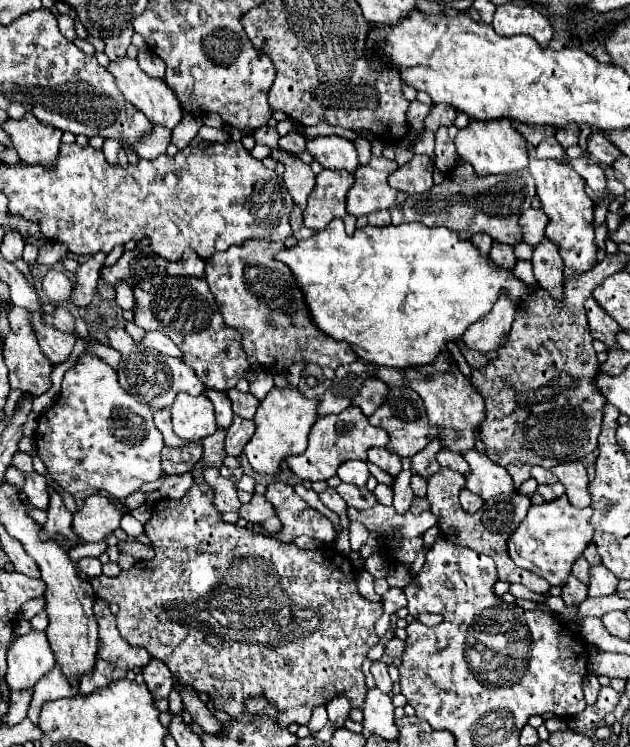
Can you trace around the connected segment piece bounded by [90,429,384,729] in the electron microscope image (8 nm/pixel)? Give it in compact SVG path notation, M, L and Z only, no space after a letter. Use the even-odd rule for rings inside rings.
M218 429L216 433L208 435L202 439L202 447L204 447L204 455L198 461L198 465L194 467L194 479L196 483L192 485L192 489L178 501L174 499L162 499L154 505L152 509L152 517L150 521L144 525L144 533L150 537L152 549L154 549L154 559L152 561L136 561L136 565L130 571L120 571L118 577L106 577L100 575L96 579L92 579L92 587L98 599L108 601L108 603L118 603L120 611L116 615L118 621L118 631L120 635L132 645L132 647L142 647L146 649L152 657L160 659L166 663L166 667L172 671L172 675L180 681L180 683L188 683L192 685L196 691L204 691L210 695L214 707L218 711L226 711L228 715L232 715L234 719L242 721L242 723L252 723L254 717L250 713L246 713L246 699L250 697L264 697L268 699L268 703L272 707L276 707L278 711L278 727L290 727L292 723L298 725L308 725L314 707L318 705L328 705L336 695L346 695L350 699L352 709L364 709L364 701L366 701L366 675L362 671L362 663L368 657L368 651L380 643L380 637L374 631L376 621L382 617L384 607L382 603L372 603L366 597L362 597L356 589L356 569L352 567L350 559L344 557L340 551L336 551L334 547L318 547L314 551L304 551L300 547L296 547L294 543L284 543L276 537L270 535L260 535L254 533L252 529L246 527L238 527L238 525L230 525L222 521L222 515L214 509L212 499L214 493L212 489L206 485L206 481L202 479L202 471L200 465L216 465L220 467L224 461L224 435L226 429ZM256 601L268 601L268 611L260 611Z

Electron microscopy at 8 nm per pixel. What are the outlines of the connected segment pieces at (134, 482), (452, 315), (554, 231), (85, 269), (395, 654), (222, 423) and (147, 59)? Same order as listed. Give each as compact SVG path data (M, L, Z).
M82 353L78 363L66 371L62 379L62 391L56 403L40 415L34 437L38 457L46 465L52 479L70 495L84 491L106 491L116 499L126 499L144 483L162 477L160 451L164 447L164 441L152 421L152 409L128 395L120 387L116 371L90 353Z
M334 219L326 229L318 231L312 239L298 241L294 247L276 253L274 259L280 259L282 263L288 263L288 267L292 267L292 273L296 275L296 281L300 283L300 287L302 287L306 299L308 299L308 307L312 311L312 319L326 335L330 335L336 341L350 343L350 347L354 347L354 351L358 353L358 357L362 361L378 363L378 365L394 367L394 369L406 369L406 367L414 367L414 365L432 363L438 353L446 351L446 345L450 341L458 341L460 335L472 323L476 323L478 319L486 317L492 311L492 307L498 301L502 291L506 291L515 304L526 299L530 295L530 291L532 291L532 287L528 283L523 283L514 275L514 269L502 269L500 265L496 265L494 259L488 253L480 253L480 249L470 239L462 239L456 231L450 231L448 227L426 227L424 223L402 223L402 225L388 225L388 227L370 227L370 225L366 225L364 229L356 229L354 235L350 237L344 231L342 219Z
M532 157L528 171L536 179L536 195L542 201L542 211L546 211L550 217L546 237L560 249L564 259L564 275L580 277L596 265L598 245L594 241L594 201L586 195L582 177L570 167L560 165L556 159Z
M96 253L88 261L84 261L82 267L76 271L78 287L72 293L72 301L76 305L84 307L92 301L92 295L94 295L94 289L98 285L98 279L100 279L100 267L104 265L104 259L106 259L104 253Z
M392 637L386 647L384 647L384 655L390 657L390 659L402 659L404 657L404 651L406 651L406 645L402 639L398 637Z
M206 387L206 395L208 399L214 403L214 409L216 409L216 423L218 427L228 427L232 423L232 405L230 405L230 399L226 395L226 391L214 391L210 387Z
M140 51L138 57L136 57L136 61L138 61L140 69L142 69L146 75L150 75L150 77L160 77L160 79L164 77L166 65L164 65L164 61L162 61L156 53L152 53L152 51Z

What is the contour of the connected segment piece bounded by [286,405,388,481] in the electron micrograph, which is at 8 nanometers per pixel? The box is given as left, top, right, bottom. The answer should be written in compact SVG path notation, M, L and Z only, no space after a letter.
M348 407L346 411L338 415L326 415L316 419L310 431L308 449L302 455L290 455L286 463L294 471L294 475L306 479L306 481L326 481L332 475L336 475L338 467L350 459L366 461L366 451L370 447L386 447L388 445L388 433L380 427L372 427L368 423L368 417L360 413L358 407Z

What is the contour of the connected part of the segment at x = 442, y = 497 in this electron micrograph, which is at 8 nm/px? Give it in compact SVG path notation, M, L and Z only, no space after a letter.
M440 469L438 473L434 473L428 479L426 499L430 503L430 511L438 517L438 527L442 531L442 537L458 547L468 547L468 549L474 549L478 553L492 557L496 561L496 571L498 571L500 581L506 581L510 585L520 583L534 593L548 593L550 585L544 579L540 579L538 575L534 575L532 571L516 567L506 551L508 537L512 535L512 531L516 531L516 527L522 523L522 519L526 517L526 513L530 509L530 499L520 493L512 495L512 499L490 499L480 511L470 515L470 513L464 513L458 503L458 495L462 489L466 489L466 477L460 475L458 471Z

